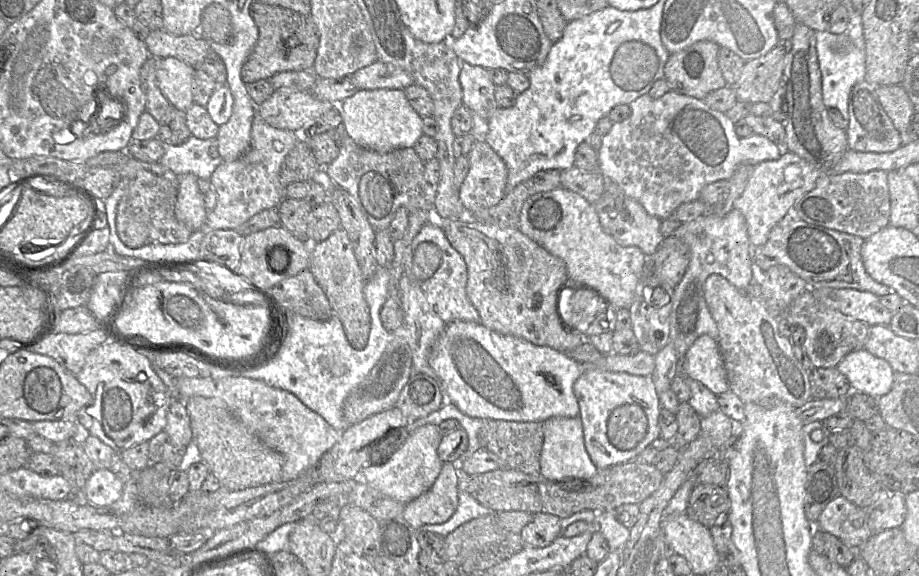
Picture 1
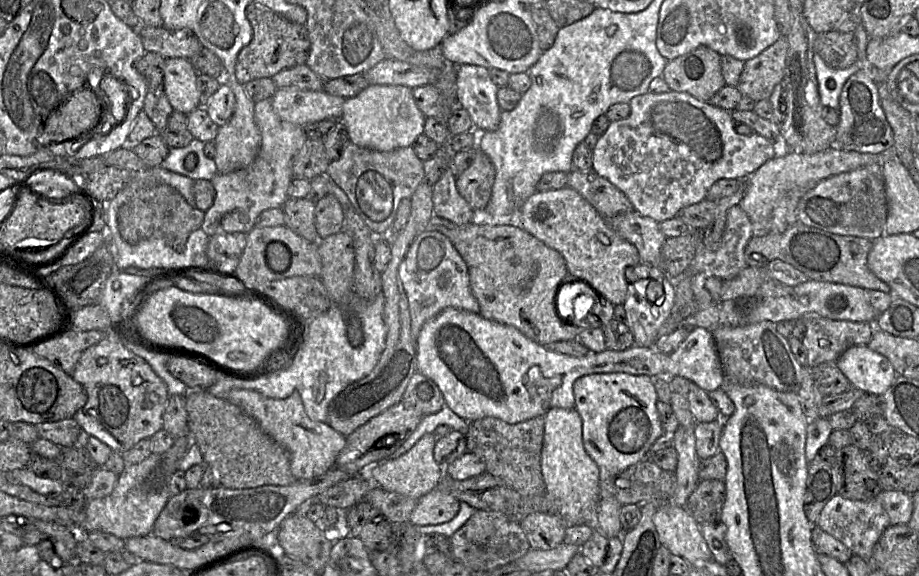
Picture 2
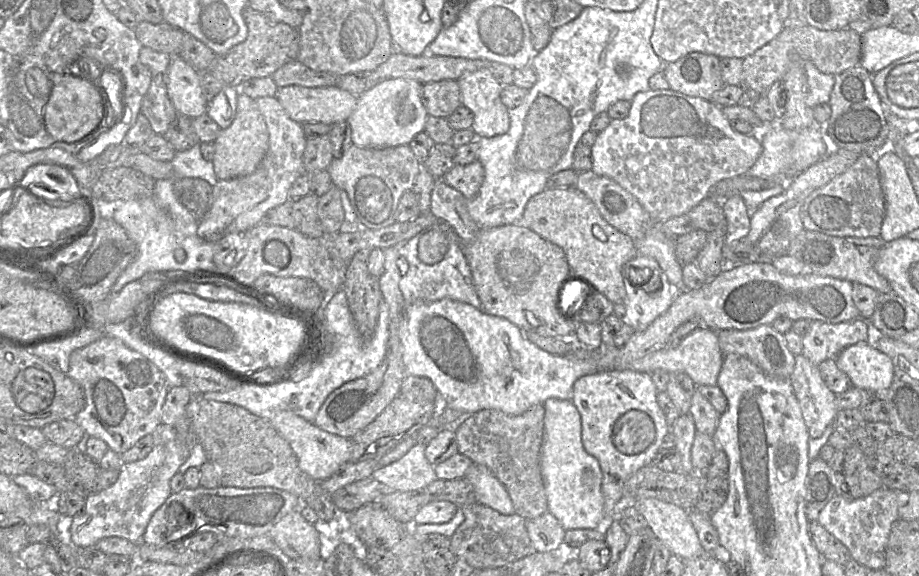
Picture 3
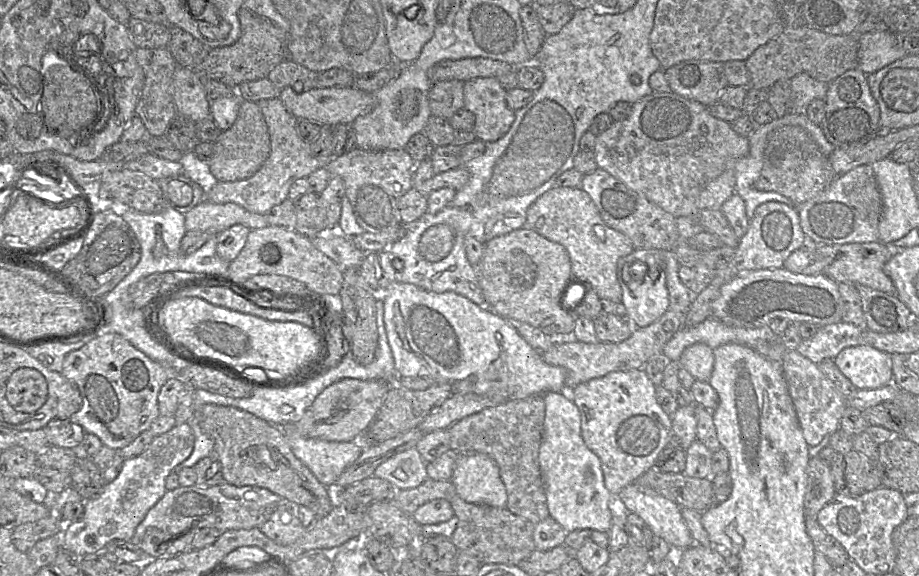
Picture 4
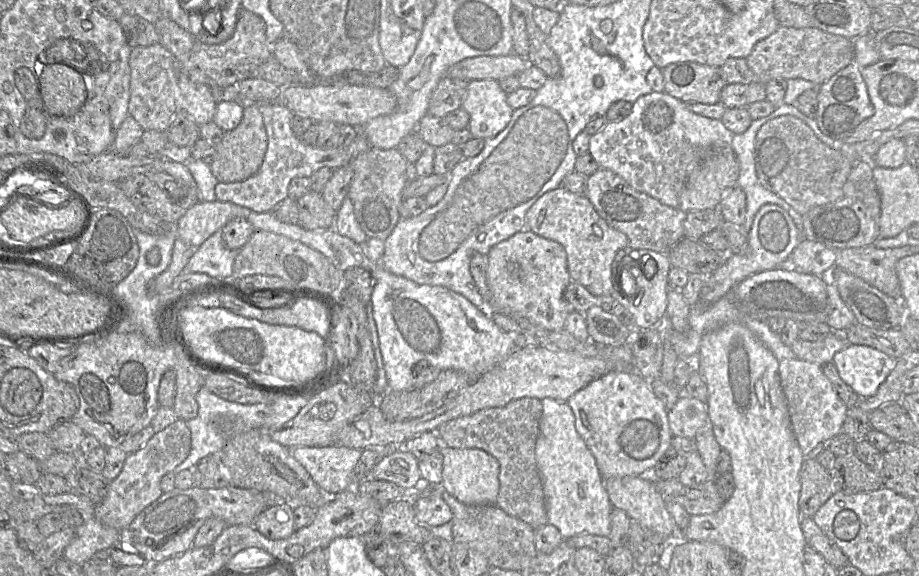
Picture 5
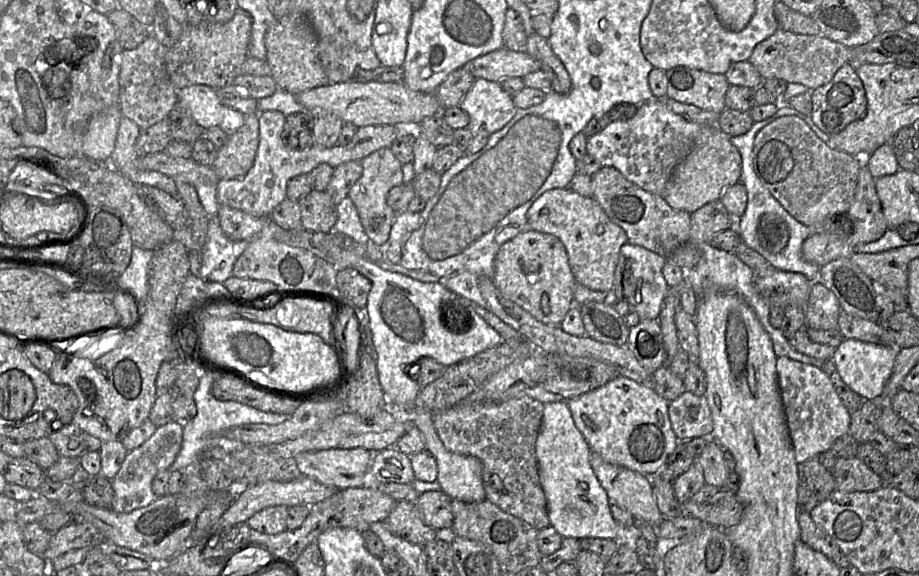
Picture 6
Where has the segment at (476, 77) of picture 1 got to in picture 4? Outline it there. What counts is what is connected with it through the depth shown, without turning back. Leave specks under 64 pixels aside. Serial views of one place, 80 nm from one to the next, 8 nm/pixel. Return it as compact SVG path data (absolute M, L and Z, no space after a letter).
M496 77L473 78L464 82L464 108L474 115L473 133L485 143L503 137L515 120L506 102L507 91Z

